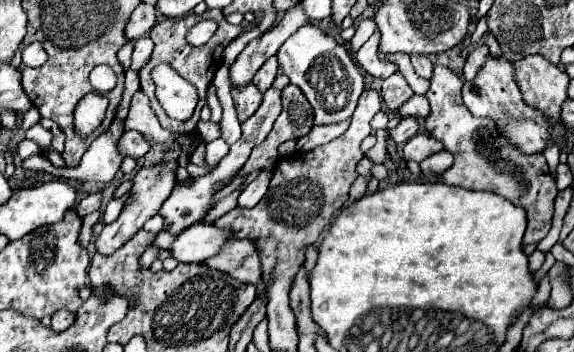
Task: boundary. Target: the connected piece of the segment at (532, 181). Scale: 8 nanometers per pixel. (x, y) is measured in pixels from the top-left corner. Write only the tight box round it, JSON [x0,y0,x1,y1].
[426,65,558,245]

